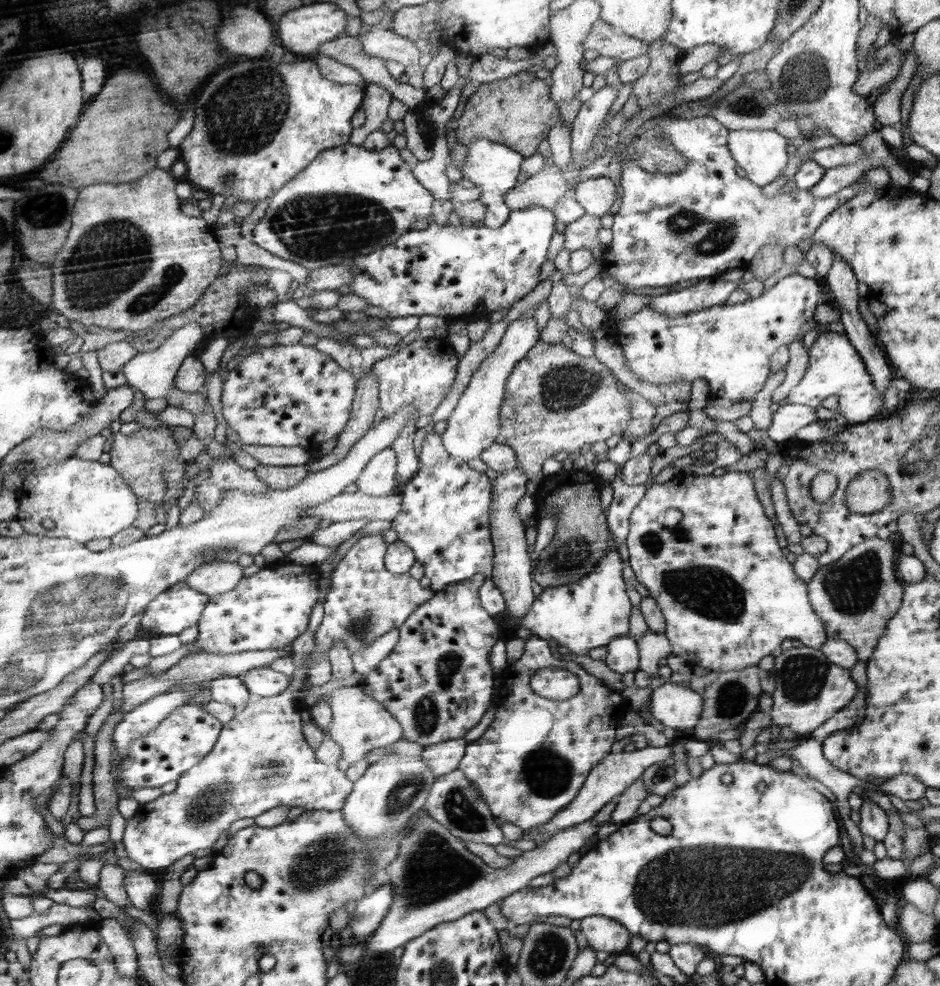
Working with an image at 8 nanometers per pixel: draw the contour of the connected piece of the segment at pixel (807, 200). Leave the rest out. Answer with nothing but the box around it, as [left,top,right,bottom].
[599,115,888,286]

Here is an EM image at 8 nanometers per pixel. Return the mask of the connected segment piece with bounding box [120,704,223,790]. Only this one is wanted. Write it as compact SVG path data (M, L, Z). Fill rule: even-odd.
M200 704L182 706L168 716L154 731L142 735L129 747L129 755L120 763L120 778L130 790L161 788L170 781L178 781L186 771L200 763L212 751L221 734L222 724L210 716Z

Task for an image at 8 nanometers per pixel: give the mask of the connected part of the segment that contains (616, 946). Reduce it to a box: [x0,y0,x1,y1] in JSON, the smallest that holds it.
[580,916,632,956]

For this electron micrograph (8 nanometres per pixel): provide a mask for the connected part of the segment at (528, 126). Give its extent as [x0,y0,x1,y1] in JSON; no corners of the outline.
[454,68,561,158]

